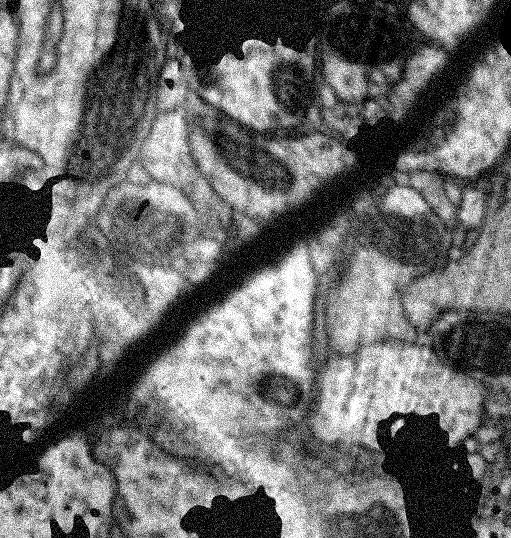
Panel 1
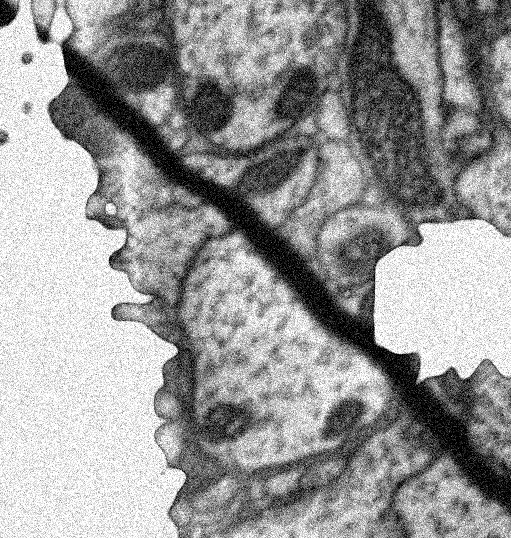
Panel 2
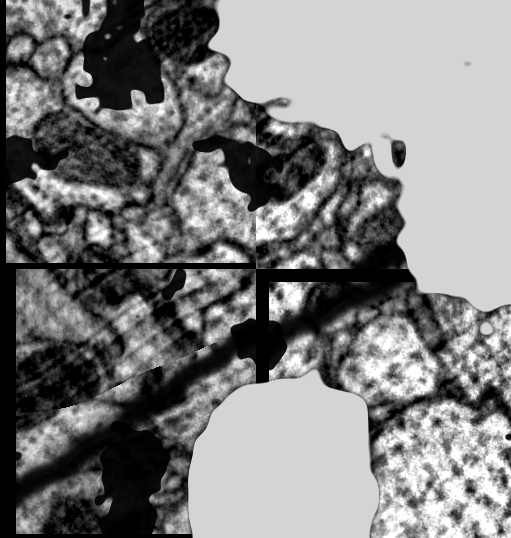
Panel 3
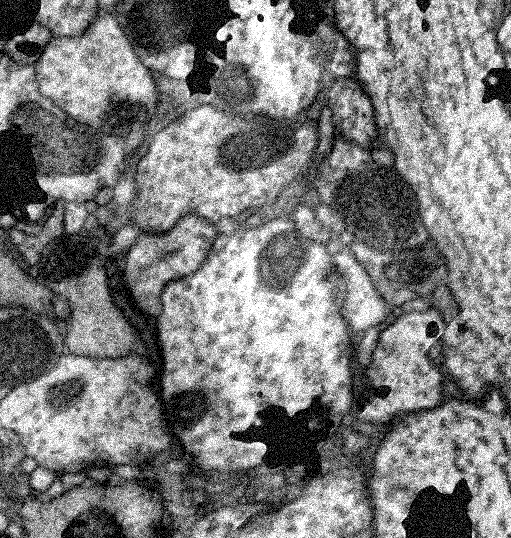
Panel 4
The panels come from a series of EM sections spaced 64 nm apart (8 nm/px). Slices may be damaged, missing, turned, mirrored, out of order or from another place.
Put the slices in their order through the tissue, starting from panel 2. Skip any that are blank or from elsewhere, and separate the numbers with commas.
2, 1, 3, 4

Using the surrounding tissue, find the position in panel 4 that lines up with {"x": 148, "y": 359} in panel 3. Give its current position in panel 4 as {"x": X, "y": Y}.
{"x": 107, "y": 333}

